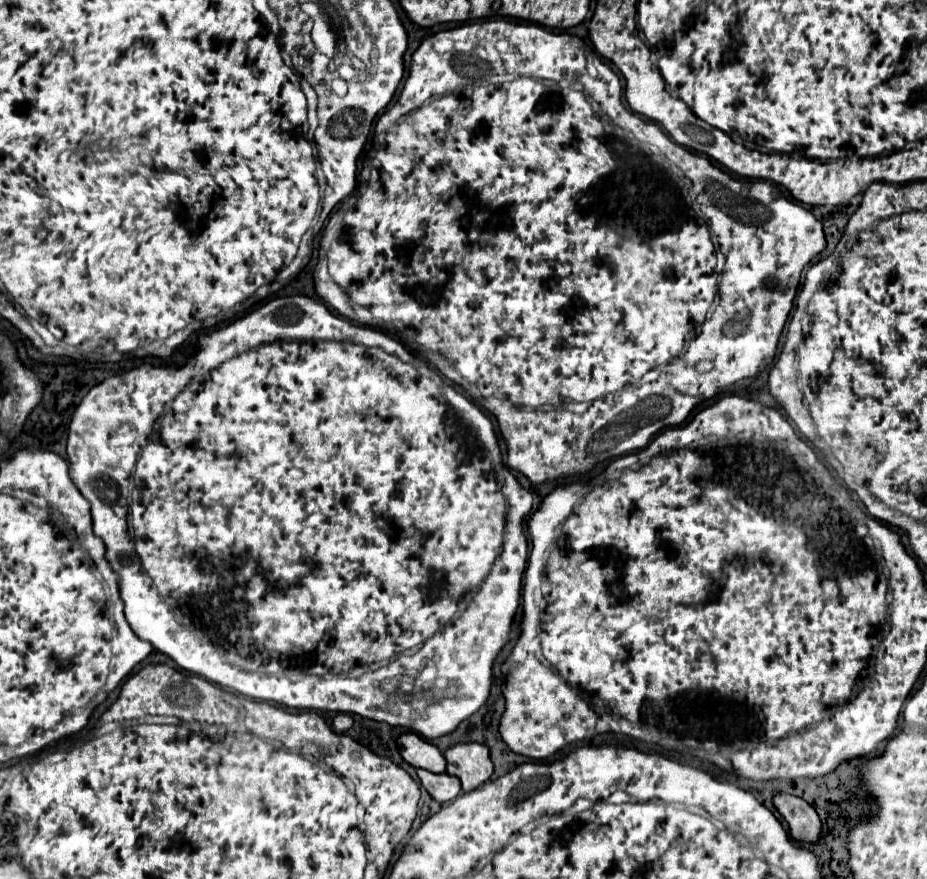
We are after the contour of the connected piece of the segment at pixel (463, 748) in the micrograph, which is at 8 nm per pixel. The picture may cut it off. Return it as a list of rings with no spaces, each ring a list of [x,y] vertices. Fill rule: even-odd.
[[[454,744],[446,750],[444,756],[448,760],[446,772],[460,780],[464,792],[478,788],[492,776],[492,760],[484,744]]]

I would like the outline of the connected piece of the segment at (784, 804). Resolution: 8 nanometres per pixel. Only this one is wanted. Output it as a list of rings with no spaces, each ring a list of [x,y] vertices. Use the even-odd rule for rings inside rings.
[[[776,794],[774,806],[790,824],[790,832],[798,842],[816,842],[820,834],[820,818],[814,808],[798,796]]]

